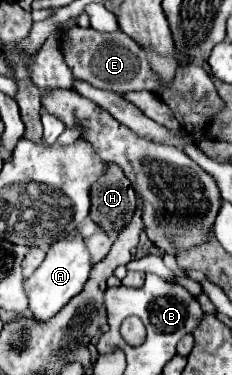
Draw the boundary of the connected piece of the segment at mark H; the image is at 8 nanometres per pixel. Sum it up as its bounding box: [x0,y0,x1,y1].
[90,164,136,232]

